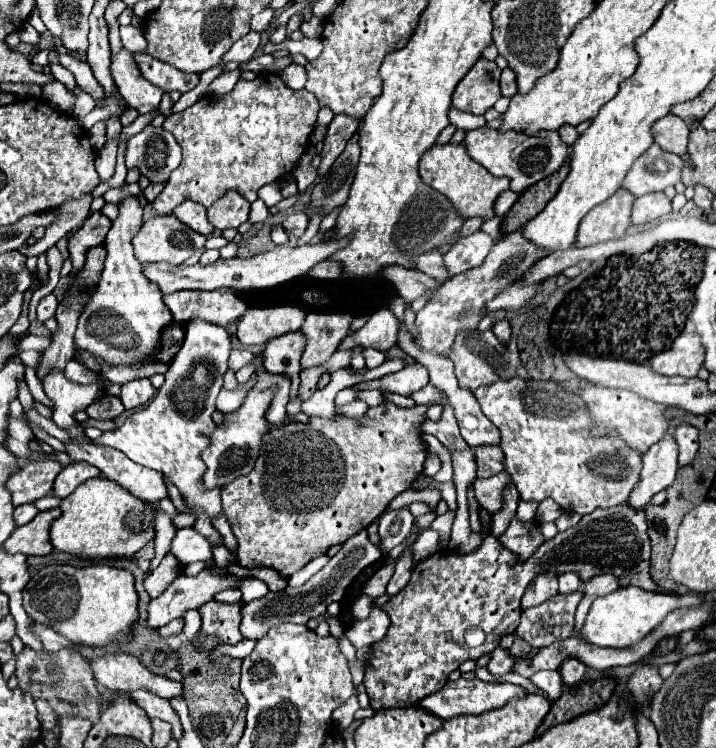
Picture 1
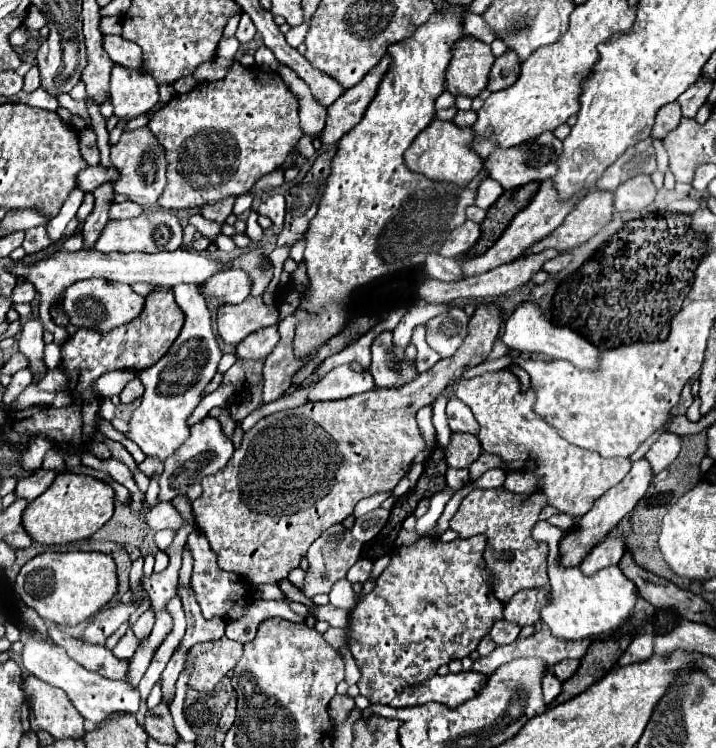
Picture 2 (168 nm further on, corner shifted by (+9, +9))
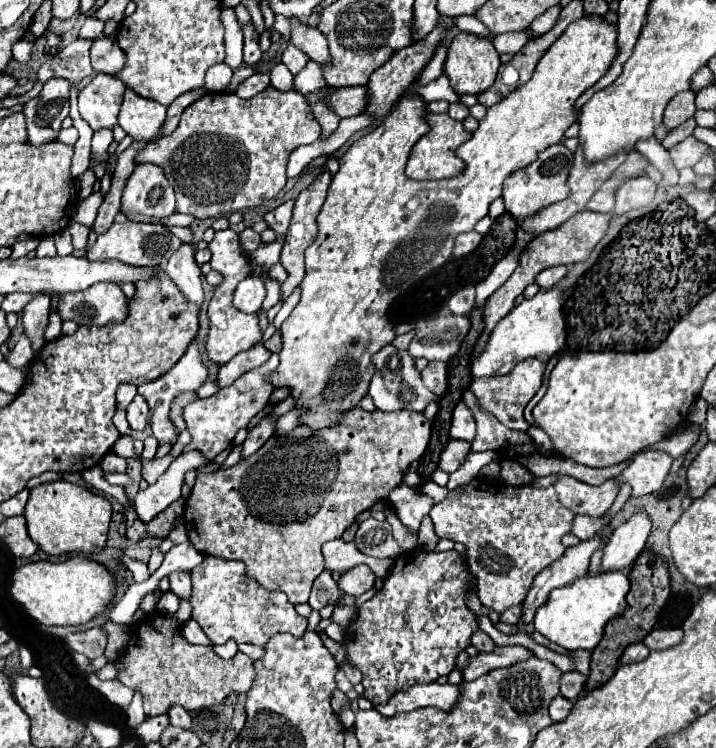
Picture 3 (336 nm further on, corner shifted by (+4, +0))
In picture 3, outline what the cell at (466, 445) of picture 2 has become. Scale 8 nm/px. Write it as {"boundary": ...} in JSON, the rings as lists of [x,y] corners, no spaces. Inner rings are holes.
{"boundary":[[[451,440],[445,450],[441,452],[441,460],[439,460],[439,466],[441,470],[445,472],[455,472],[467,458],[467,454],[471,452],[471,444],[465,442],[465,440]]]}

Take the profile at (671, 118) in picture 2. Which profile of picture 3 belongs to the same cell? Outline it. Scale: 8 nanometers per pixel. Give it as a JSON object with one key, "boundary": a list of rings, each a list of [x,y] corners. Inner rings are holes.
{"boundary":[[[687,90],[687,92],[681,92],[679,96],[675,96],[671,100],[671,104],[667,104],[663,122],[665,122],[667,130],[673,130],[675,126],[689,120],[693,114],[695,114],[695,92]]]}

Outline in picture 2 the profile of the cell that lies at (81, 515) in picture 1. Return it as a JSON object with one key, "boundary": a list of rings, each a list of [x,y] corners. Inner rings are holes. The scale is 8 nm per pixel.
{"boundary":[[[62,473],[38,499],[28,505],[22,523],[34,541],[44,545],[62,545],[92,537],[112,519],[112,515],[114,489],[108,483],[82,473]]]}

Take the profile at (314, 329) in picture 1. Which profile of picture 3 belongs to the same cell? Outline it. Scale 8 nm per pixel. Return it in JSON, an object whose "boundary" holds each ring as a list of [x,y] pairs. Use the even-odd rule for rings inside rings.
{"boundary":[[[265,416],[265,418],[259,422],[259,426],[255,426],[255,428],[249,432],[247,440],[241,444],[241,446],[243,446],[243,450],[241,450],[241,460],[247,458],[247,456],[251,456],[251,454],[255,454],[255,452],[271,438],[273,428],[275,428],[275,422],[273,422],[269,416]]]}

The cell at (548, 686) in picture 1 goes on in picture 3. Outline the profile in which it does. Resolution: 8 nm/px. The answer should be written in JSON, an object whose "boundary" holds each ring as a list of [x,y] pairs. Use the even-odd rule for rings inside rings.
{"boundary":[[[557,696],[551,706],[549,706],[549,714],[553,718],[553,722],[561,722],[563,718],[567,718],[567,714],[571,712],[573,708],[573,702],[571,700],[565,700],[563,696]]]}

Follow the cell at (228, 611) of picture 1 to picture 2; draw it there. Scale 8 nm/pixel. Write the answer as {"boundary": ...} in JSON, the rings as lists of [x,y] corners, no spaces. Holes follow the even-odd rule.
{"boundary":[[[186,544],[182,553],[182,566],[180,569],[180,587],[186,587],[186,589],[192,589],[190,585],[190,577],[192,577],[193,558],[190,553],[190,549]]]}

